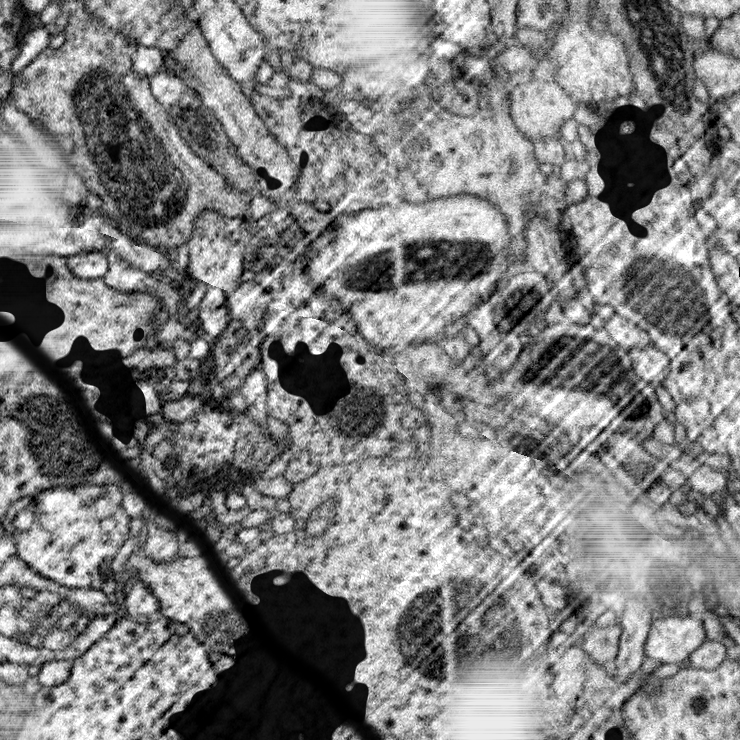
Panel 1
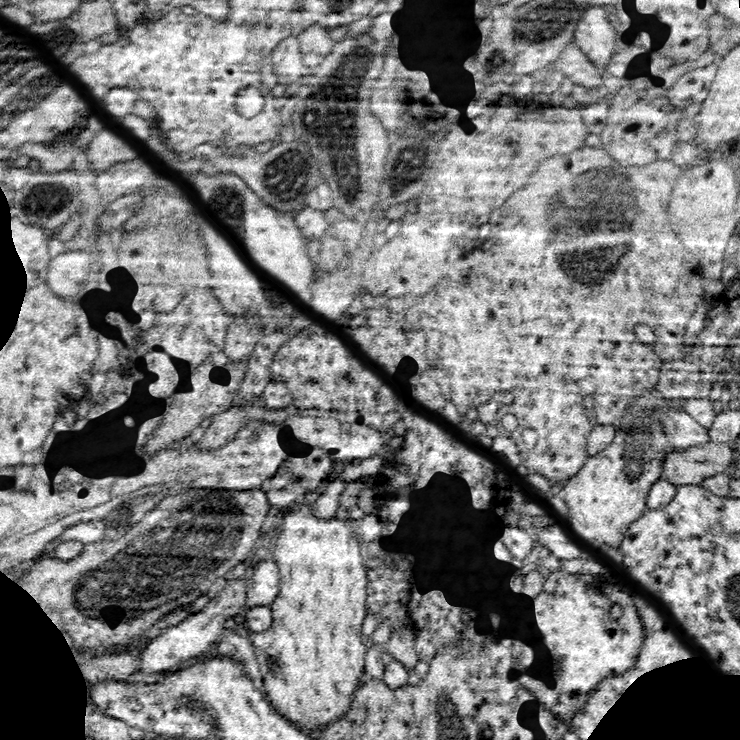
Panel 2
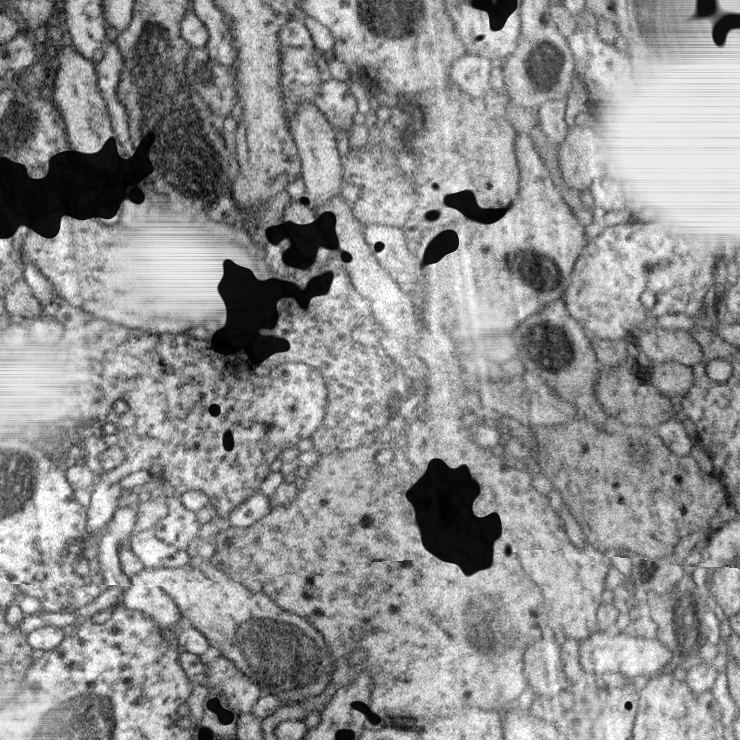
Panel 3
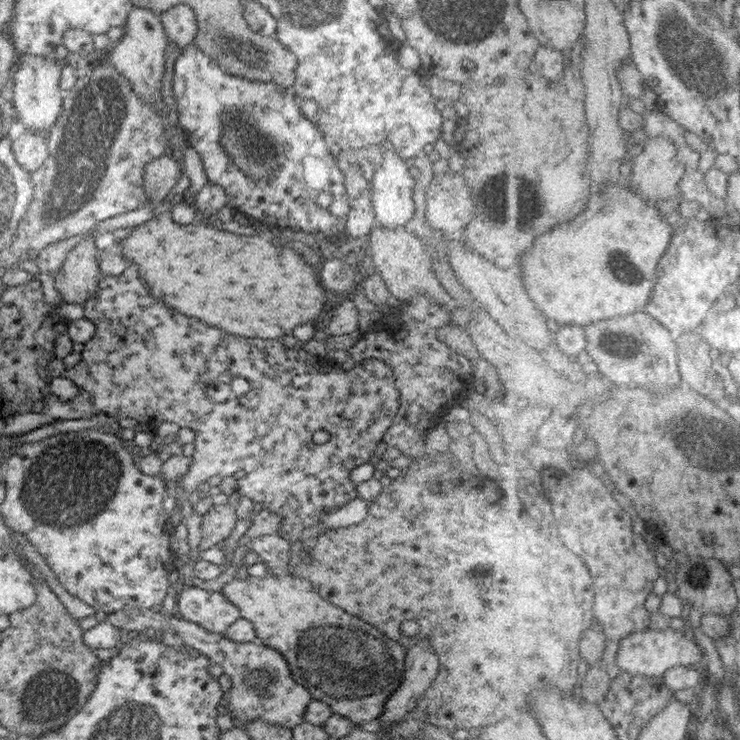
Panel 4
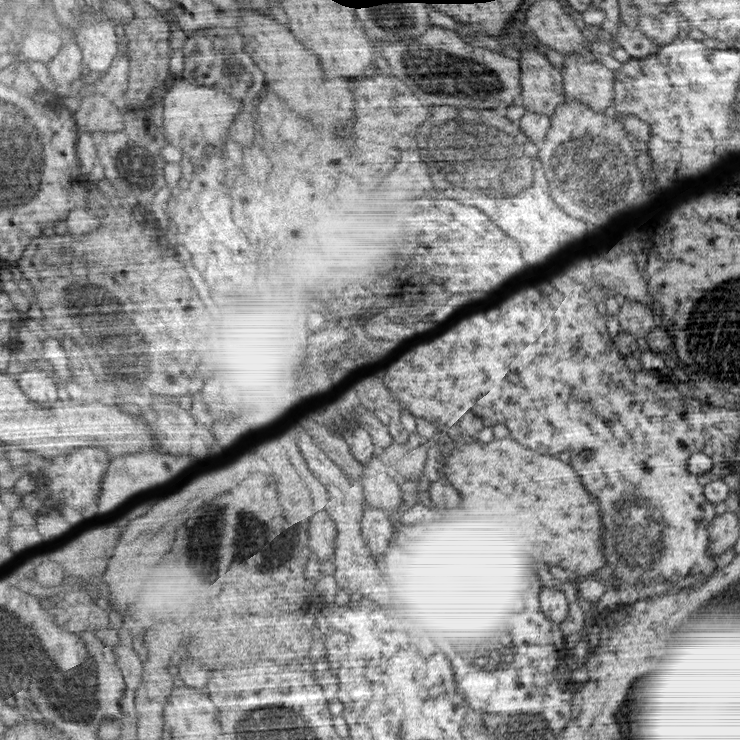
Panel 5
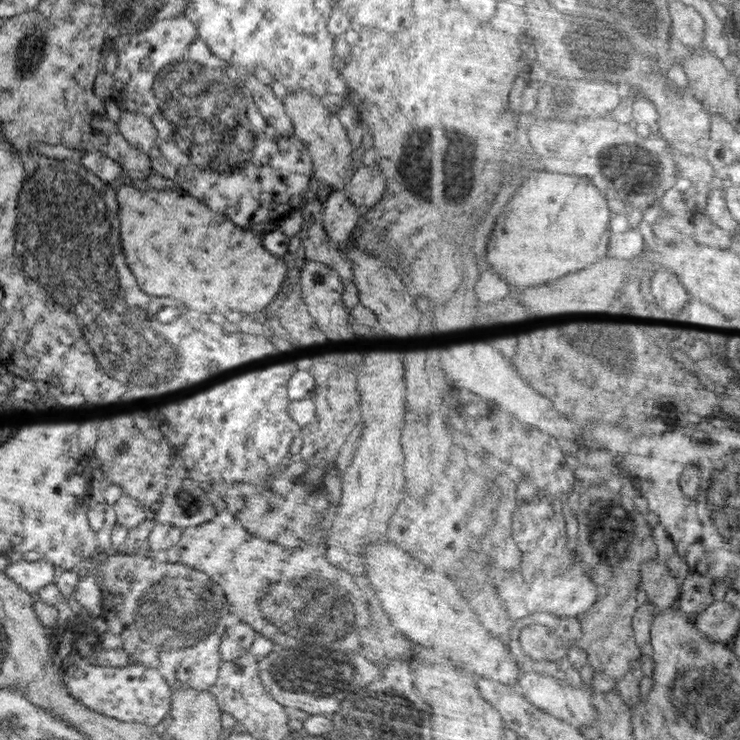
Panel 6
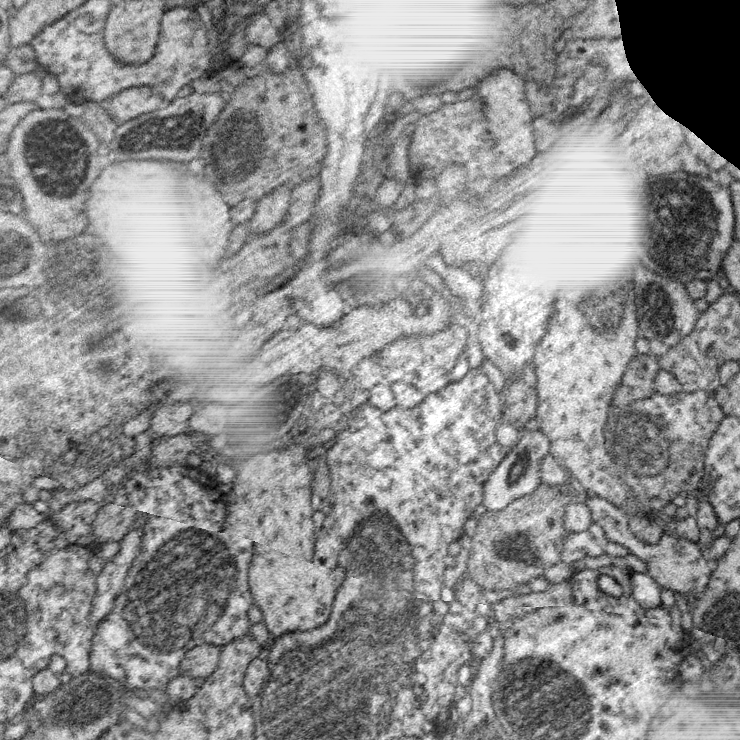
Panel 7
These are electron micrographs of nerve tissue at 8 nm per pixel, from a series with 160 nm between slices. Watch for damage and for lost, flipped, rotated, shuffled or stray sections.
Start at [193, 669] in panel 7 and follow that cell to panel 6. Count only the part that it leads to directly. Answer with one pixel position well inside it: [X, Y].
[137, 130]

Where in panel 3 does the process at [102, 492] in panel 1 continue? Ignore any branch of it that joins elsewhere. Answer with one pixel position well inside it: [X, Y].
[11, 506]

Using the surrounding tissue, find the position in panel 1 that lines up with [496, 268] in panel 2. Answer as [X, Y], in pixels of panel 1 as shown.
[432, 538]

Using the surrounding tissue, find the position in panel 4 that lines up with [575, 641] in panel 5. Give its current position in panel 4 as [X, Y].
[184, 158]

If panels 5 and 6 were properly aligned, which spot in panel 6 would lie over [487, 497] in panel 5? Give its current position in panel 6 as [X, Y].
[223, 246]

